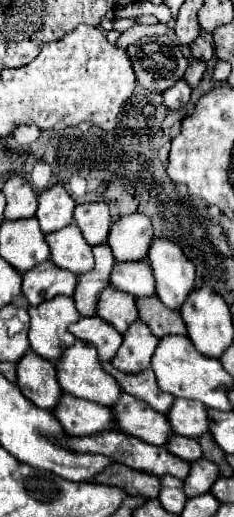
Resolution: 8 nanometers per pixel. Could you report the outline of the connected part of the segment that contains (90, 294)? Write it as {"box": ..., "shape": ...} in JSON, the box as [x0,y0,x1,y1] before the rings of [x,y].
{"box":[73,245,115,317],"shape":[[[95,245],[93,247],[95,255],[95,267],[77,279],[77,287],[73,293],[73,299],[77,303],[77,309],[83,317],[95,315],[95,299],[103,287],[109,285],[109,275],[111,267],[115,265],[115,257],[109,249],[109,245]]]}

